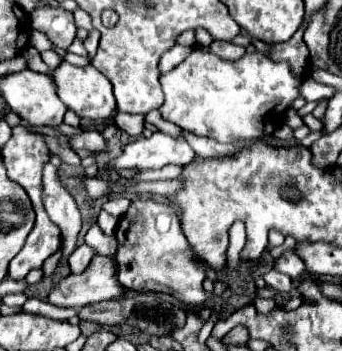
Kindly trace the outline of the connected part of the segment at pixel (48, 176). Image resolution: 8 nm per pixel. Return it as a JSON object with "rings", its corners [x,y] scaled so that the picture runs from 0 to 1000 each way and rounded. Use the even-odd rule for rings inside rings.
{"rings":[[[137,464],[126,481],[126,578],[149,630],[167,635],[178,652],[178,681],[184,681],[178,715],[184,715],[184,744],[196,744],[196,732],[225,704],[225,675],[237,658],[237,607],[225,595],[219,567],[178,527],[167,481],[149,464]]]}

